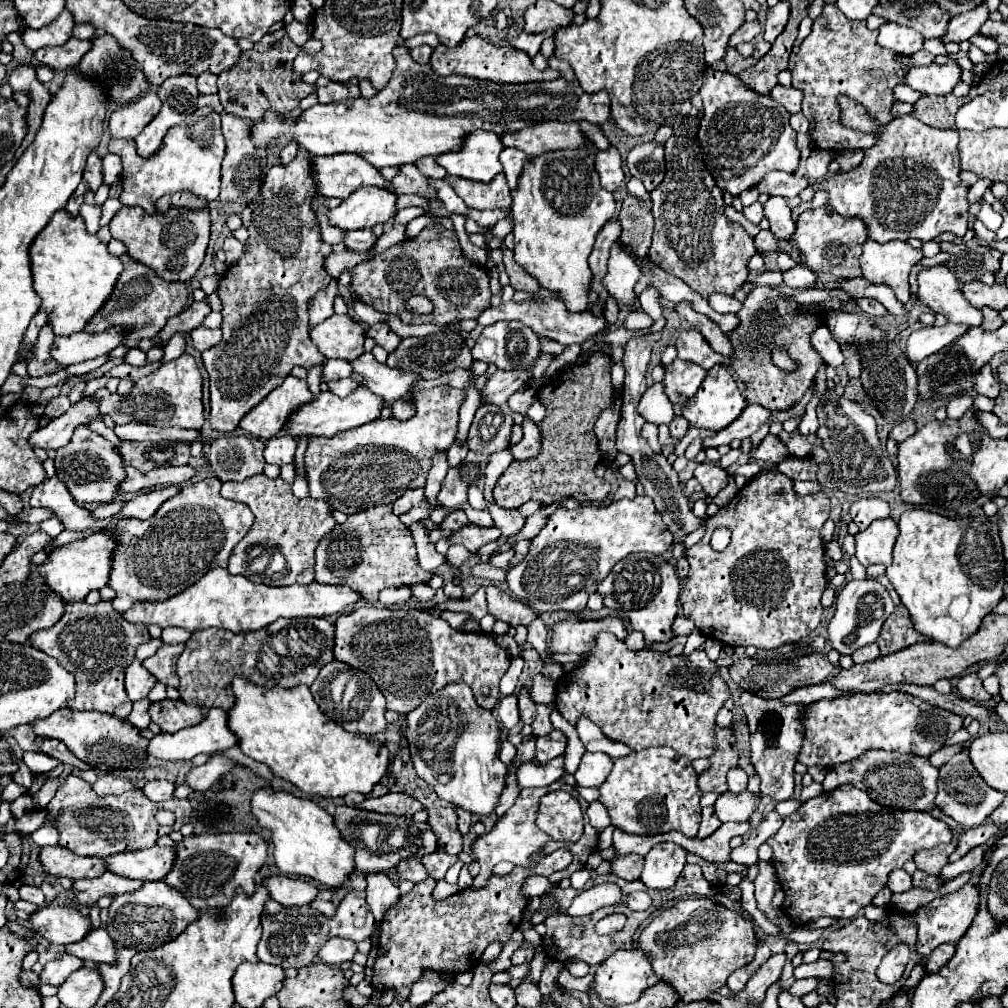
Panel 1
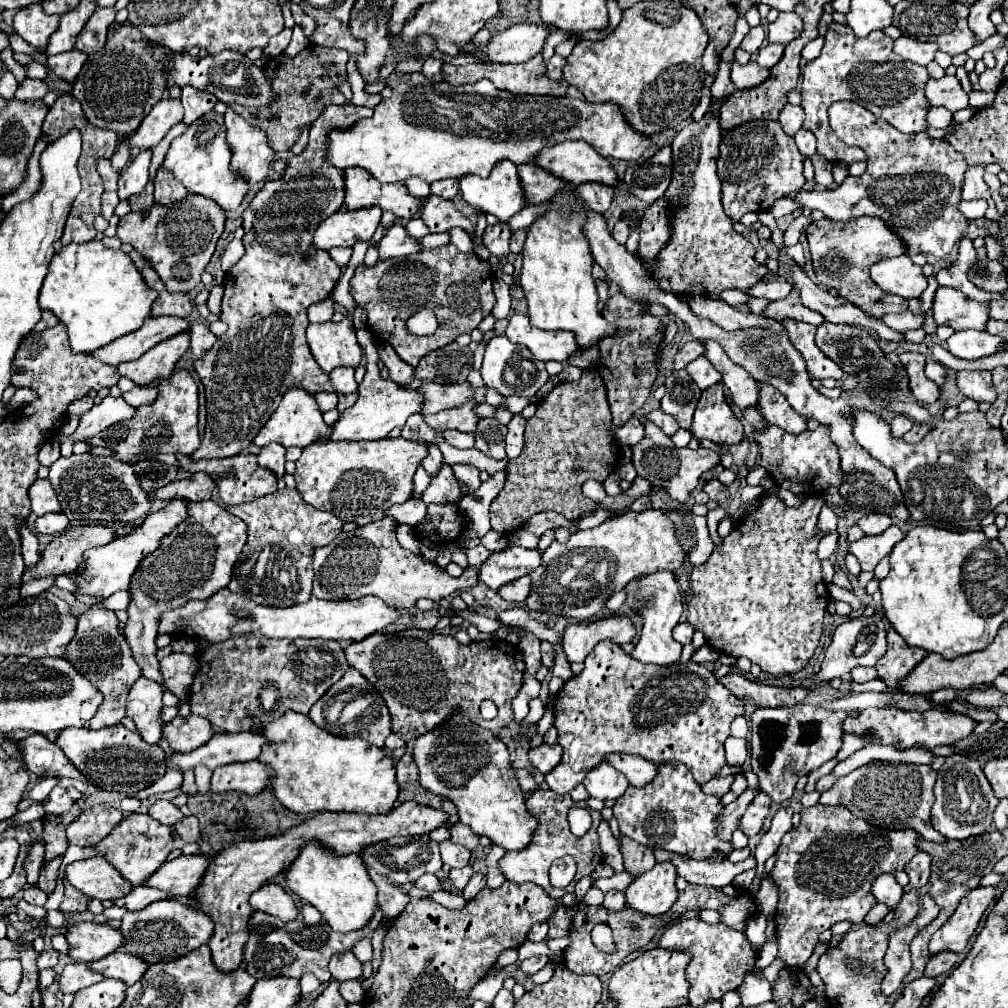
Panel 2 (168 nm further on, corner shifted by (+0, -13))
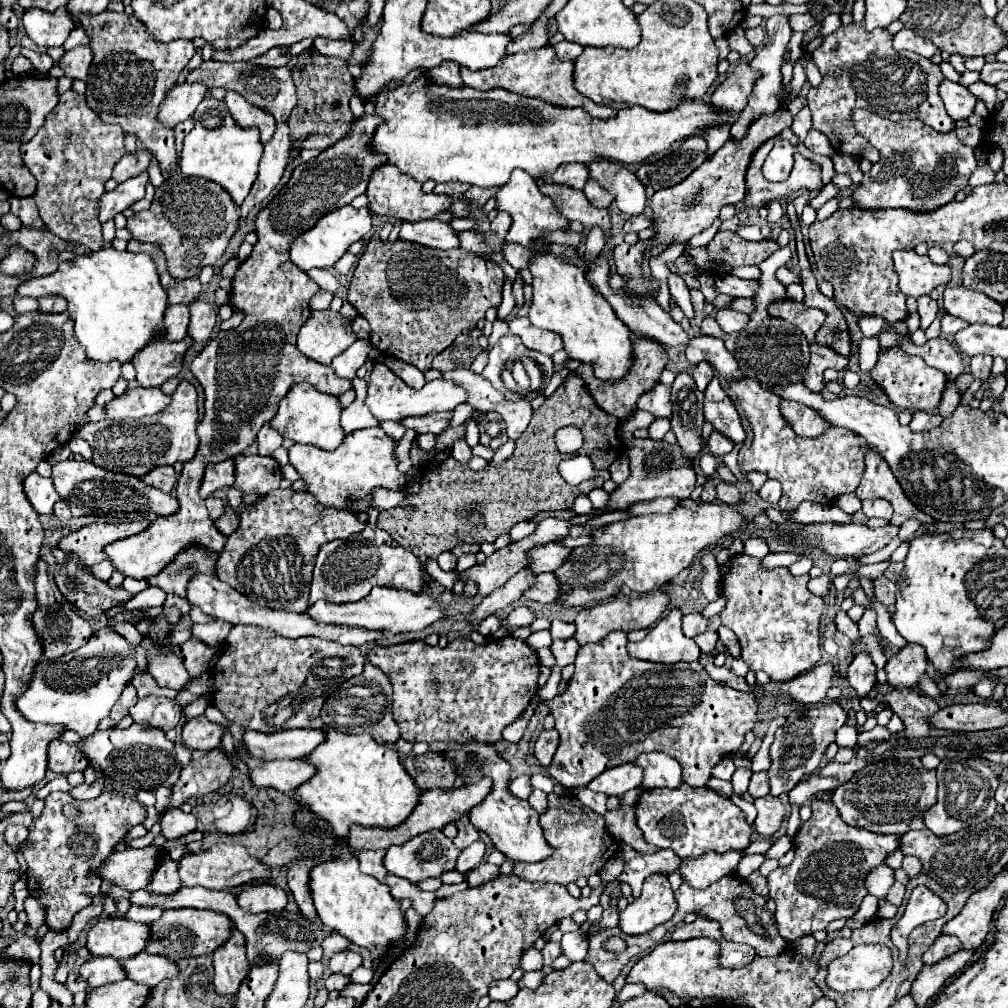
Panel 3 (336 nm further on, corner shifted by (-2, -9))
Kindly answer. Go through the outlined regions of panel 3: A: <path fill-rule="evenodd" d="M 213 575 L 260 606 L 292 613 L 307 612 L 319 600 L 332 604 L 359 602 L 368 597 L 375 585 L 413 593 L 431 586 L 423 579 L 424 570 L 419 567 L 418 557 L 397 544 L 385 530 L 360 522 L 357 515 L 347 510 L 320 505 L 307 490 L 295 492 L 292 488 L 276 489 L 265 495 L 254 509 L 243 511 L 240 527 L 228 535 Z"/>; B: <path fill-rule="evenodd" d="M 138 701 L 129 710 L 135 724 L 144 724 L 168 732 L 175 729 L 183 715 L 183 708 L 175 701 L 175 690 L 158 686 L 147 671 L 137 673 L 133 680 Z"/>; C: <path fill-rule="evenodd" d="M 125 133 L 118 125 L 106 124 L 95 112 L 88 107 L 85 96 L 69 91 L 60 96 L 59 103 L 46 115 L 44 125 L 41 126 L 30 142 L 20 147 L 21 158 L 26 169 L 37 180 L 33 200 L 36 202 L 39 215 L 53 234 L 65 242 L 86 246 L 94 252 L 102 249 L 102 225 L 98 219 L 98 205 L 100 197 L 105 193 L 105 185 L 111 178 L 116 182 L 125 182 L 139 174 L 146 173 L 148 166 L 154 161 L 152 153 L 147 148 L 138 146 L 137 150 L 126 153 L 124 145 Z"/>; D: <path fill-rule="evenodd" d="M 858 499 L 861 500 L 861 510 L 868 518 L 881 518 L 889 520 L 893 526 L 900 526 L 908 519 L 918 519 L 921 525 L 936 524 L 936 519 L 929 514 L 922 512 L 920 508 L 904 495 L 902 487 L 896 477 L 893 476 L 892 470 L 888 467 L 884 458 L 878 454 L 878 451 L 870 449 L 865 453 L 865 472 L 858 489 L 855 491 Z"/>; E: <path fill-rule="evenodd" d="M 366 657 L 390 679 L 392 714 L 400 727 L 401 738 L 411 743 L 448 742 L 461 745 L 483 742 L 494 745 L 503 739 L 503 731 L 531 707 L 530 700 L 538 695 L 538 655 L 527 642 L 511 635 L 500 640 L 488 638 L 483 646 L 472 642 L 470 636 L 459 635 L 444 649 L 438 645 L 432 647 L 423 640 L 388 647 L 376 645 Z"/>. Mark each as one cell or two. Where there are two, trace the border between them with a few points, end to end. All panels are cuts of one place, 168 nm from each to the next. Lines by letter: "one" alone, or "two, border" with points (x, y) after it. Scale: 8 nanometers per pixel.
A: two, border (365, 523), (361, 530), (343, 538), (327, 541), (318, 550), (309, 583), (308, 607)
B: two, border (138, 699), (147, 695), (159, 695), (167, 696), (174, 701)
C: two, border (127, 153), (113, 166), (112, 177)
D: two, border (861, 501), (872, 497), (885, 499), (892, 506), (890, 520)
E: one

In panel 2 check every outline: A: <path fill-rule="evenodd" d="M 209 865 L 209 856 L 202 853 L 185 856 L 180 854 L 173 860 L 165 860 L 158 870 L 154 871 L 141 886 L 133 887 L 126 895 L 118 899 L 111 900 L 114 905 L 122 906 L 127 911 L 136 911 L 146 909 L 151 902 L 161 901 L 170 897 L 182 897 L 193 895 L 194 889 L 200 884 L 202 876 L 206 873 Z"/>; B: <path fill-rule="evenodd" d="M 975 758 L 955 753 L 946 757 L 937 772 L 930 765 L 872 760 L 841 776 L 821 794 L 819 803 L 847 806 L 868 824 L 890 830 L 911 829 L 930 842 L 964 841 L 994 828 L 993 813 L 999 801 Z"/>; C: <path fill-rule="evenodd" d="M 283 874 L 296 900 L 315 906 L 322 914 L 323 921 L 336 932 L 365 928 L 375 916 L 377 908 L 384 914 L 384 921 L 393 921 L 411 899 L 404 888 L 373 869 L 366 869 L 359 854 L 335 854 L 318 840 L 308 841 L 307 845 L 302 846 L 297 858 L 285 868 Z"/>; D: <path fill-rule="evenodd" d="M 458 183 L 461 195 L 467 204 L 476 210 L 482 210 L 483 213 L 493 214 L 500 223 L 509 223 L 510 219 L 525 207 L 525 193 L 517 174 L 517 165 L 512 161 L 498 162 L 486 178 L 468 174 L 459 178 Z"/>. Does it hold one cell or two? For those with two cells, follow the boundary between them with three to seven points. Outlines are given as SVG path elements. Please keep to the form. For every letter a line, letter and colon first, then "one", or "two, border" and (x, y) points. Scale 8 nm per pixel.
A: two, border (143, 885), (161, 889), (170, 896)
B: two, border (937, 772), (930, 821), (939, 833), (948, 838)
C: two, border (367, 869), (369, 878), (376, 889), (377, 907)
D: one

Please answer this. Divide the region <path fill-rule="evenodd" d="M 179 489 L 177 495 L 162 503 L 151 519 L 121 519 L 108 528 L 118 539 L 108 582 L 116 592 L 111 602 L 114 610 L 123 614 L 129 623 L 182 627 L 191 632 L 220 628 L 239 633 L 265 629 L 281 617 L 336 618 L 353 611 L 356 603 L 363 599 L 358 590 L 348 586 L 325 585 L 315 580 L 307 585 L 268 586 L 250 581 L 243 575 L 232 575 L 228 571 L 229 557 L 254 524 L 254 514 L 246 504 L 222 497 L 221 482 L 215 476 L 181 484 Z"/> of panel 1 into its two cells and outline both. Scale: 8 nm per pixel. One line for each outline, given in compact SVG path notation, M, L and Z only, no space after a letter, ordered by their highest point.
M215 476L181 484L179 489L151 519L121 519L108 528L118 539L108 586L116 592L111 602L120 614L140 602L170 600L210 569L228 568L232 550L254 524L254 514L246 504L220 495L221 482Z
M215 567L210 569L206 575L202 576L197 583L191 587L187 587L179 595L171 597L167 601L158 602L140 602L133 605L127 613L123 614L126 621L141 625L160 625L160 627L182 627L187 631L195 632L202 629L220 628L222 630L232 631L234 633L254 631L257 629L265 629L274 623L277 619L297 619L298 617L314 617L314 618L336 618L342 614L354 610L354 606L360 600L362 595L358 590L351 589L348 586L325 585L317 583L315 580L307 585L290 585L290 586L268 586L259 584L243 575L232 575L228 568Z

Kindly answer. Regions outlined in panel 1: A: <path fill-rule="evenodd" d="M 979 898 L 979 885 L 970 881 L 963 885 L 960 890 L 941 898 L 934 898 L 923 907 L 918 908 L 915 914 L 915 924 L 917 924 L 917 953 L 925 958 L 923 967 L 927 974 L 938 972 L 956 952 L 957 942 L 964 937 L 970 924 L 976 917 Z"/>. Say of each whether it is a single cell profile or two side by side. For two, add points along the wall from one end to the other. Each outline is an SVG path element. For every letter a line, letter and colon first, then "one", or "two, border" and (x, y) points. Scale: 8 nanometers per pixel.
A: two, border (955, 944), (953, 942), (943, 942), (925, 958)

